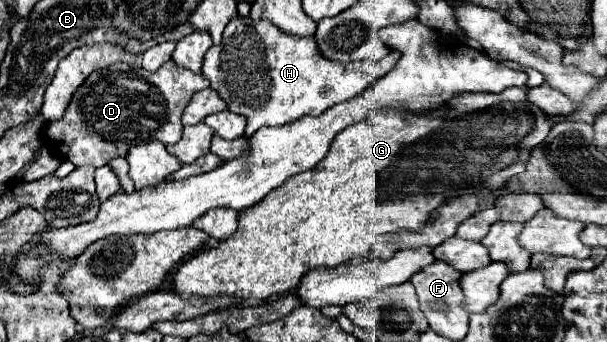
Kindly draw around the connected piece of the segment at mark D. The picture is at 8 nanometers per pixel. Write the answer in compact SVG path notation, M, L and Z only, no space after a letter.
M167 61L155 73L141 67L129 67L115 63L107 69L99 69L73 95L65 117L45 127L45 139L49 149L79 165L103 167L115 157L127 157L129 147L135 143L161 141L173 145L181 139L181 113L191 101L193 93L209 87L203 75L195 75L189 69L179 67L175 61Z

